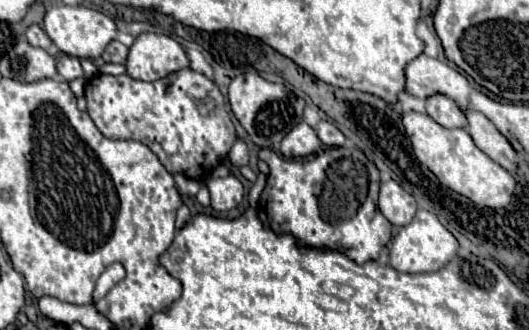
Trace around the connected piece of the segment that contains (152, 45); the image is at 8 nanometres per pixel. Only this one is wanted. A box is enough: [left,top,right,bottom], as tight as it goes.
[127,33,189,81]

